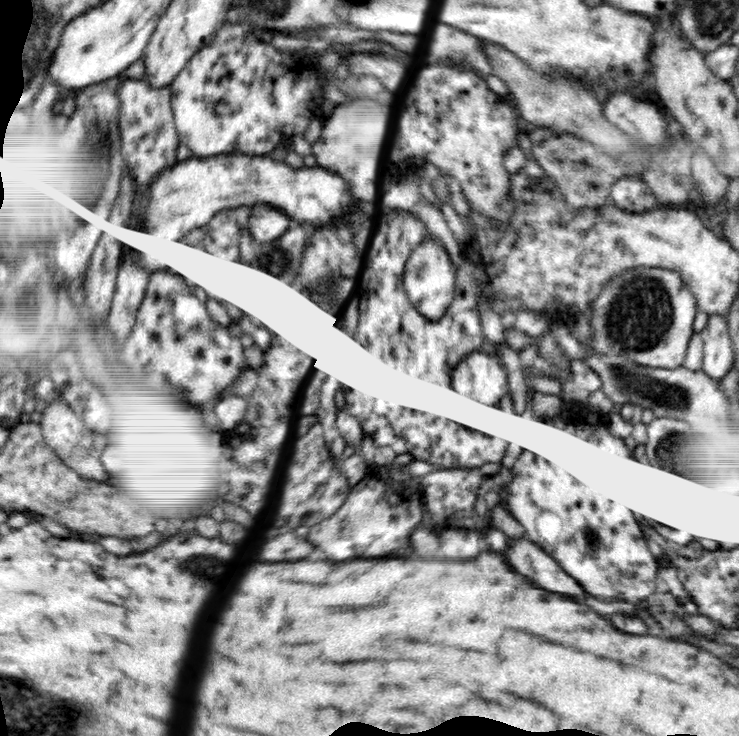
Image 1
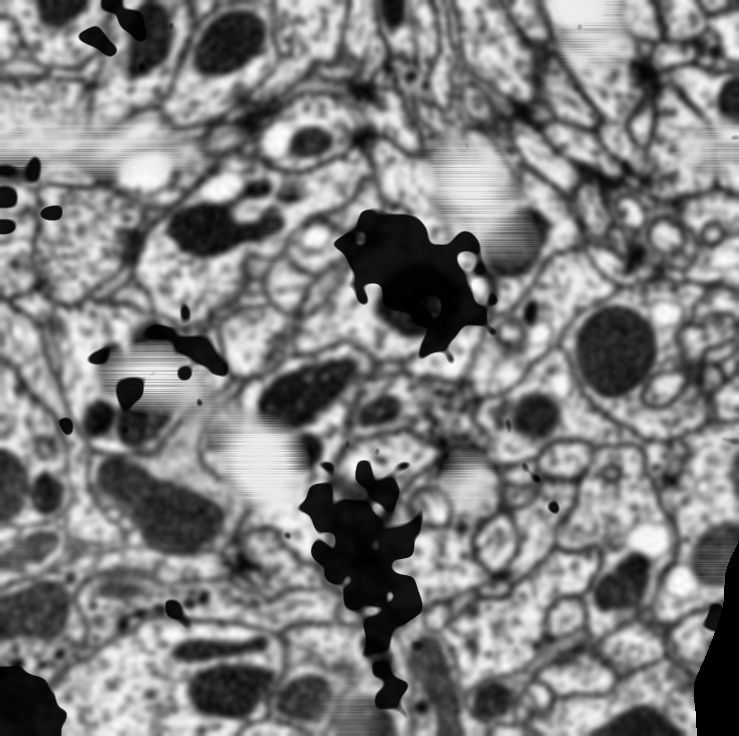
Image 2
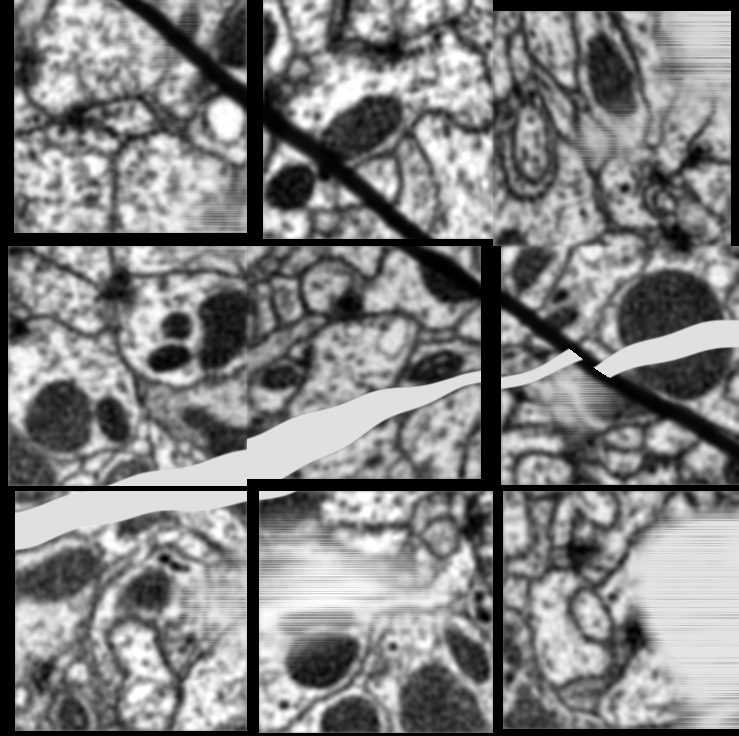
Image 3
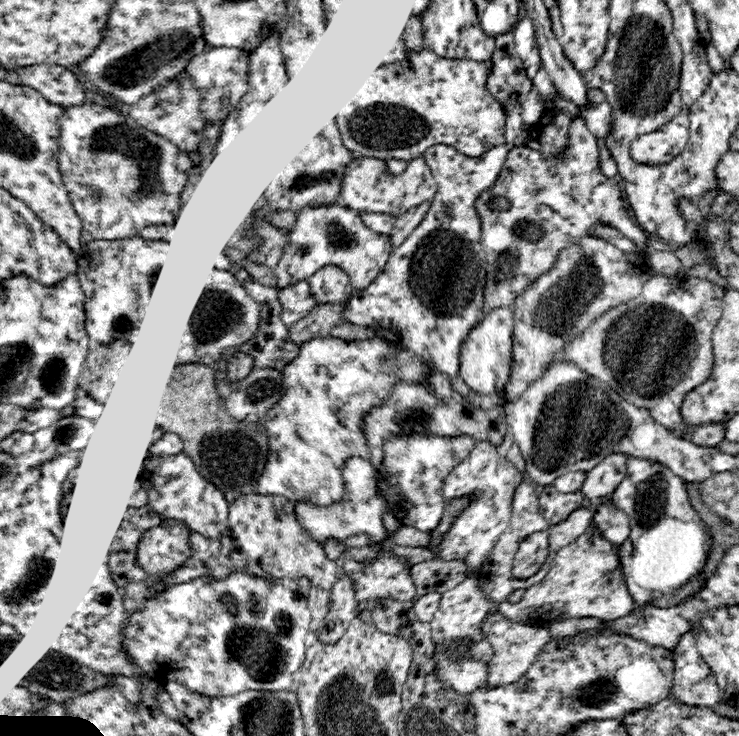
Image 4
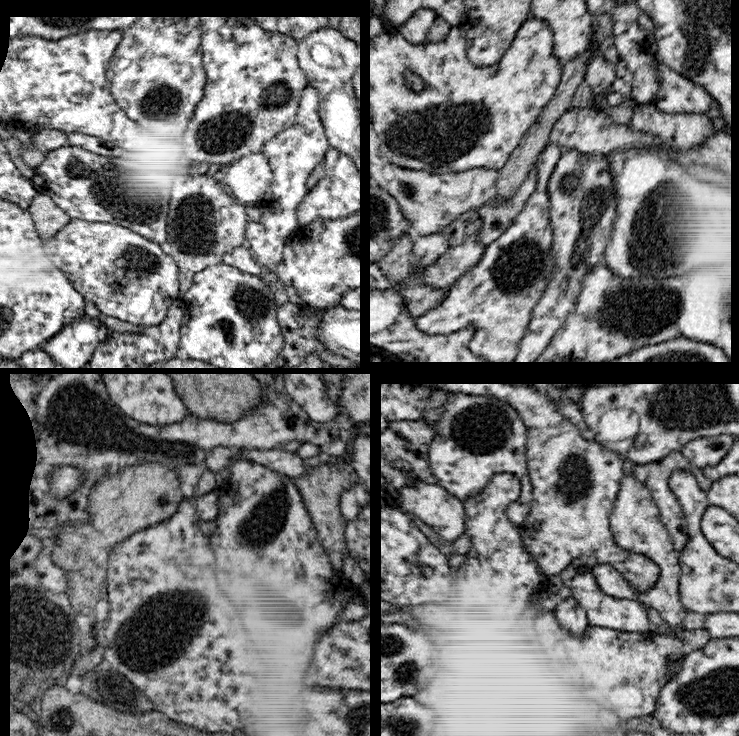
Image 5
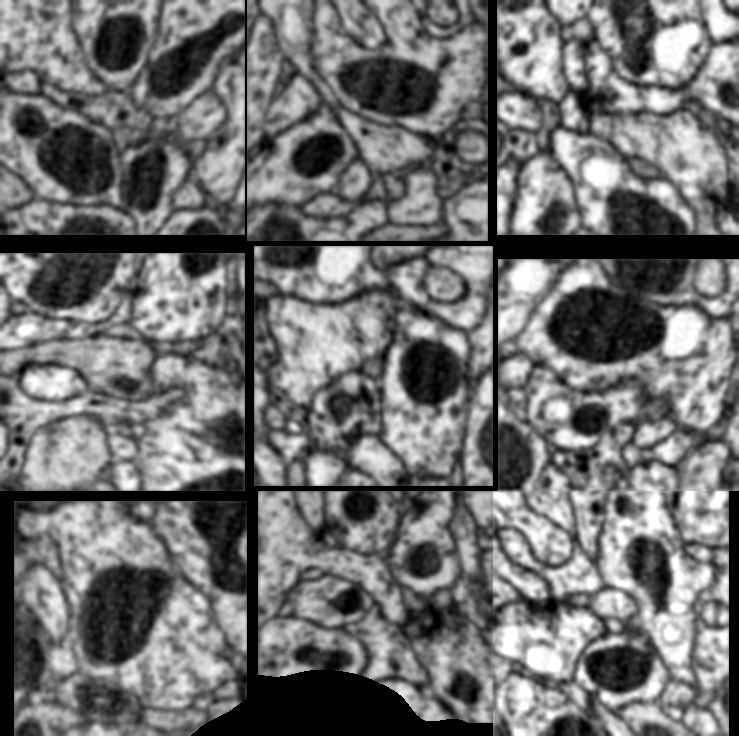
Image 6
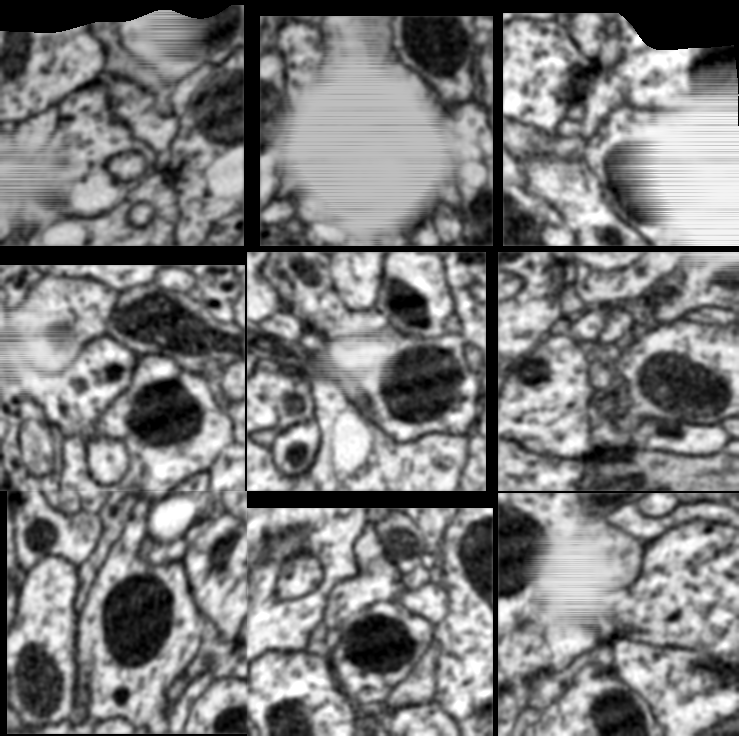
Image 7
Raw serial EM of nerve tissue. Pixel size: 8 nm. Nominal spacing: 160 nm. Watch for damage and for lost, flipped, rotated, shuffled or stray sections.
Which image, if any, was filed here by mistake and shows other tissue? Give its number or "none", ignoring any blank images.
1

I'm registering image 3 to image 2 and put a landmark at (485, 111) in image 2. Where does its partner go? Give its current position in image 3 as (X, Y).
(541, 98)

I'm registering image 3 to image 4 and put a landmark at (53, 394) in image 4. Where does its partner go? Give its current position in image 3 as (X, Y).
(115, 429)

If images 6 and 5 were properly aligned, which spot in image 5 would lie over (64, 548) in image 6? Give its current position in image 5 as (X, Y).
(124, 569)

